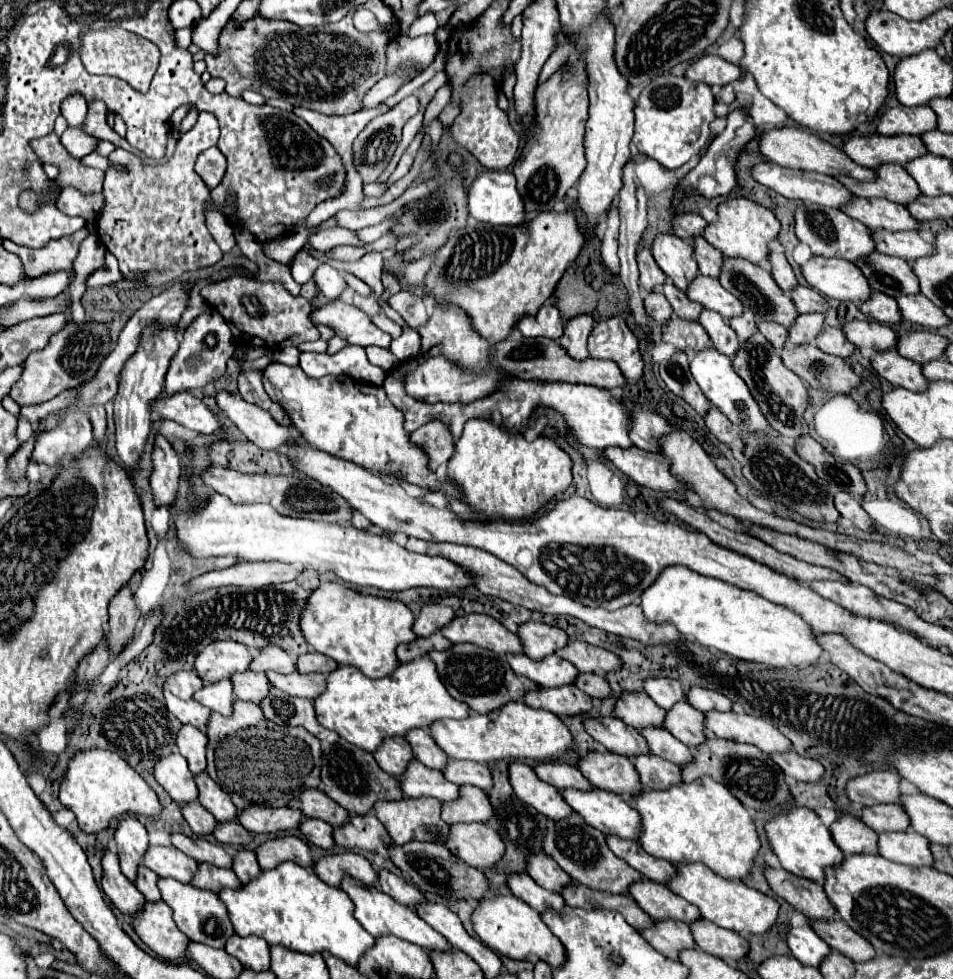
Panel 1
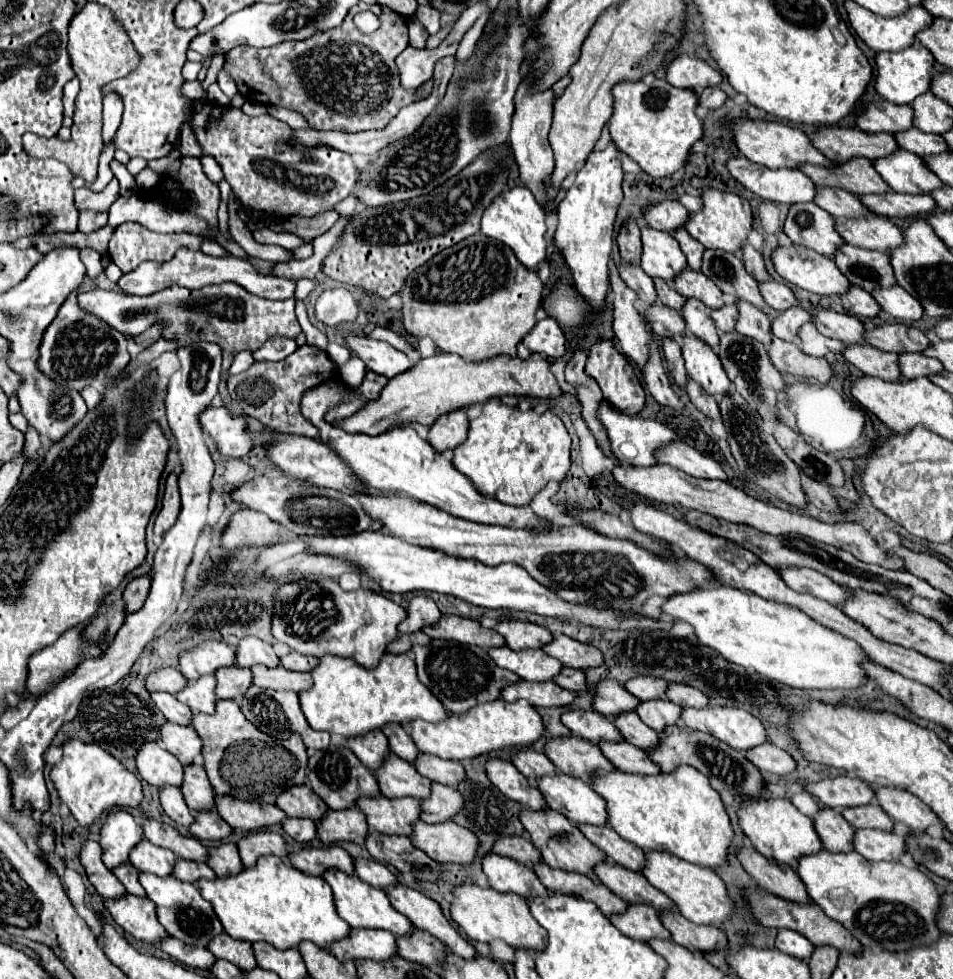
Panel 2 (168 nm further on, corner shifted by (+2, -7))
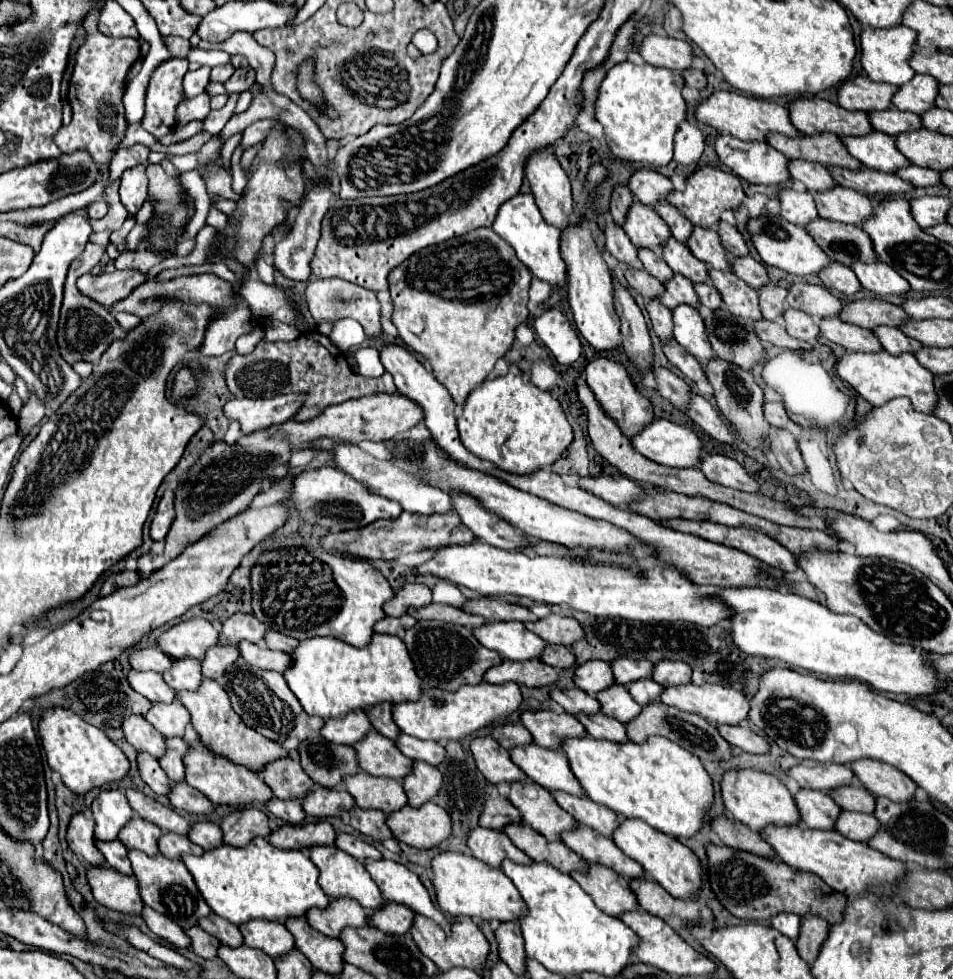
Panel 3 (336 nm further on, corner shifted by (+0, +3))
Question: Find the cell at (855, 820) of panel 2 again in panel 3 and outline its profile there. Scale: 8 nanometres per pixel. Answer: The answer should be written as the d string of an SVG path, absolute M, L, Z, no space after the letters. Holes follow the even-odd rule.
M852 784L852 786L842 786L840 790L832 790L830 796L842 810L854 810L854 812L864 812L864 814L874 814L876 808L876 798L864 786Z

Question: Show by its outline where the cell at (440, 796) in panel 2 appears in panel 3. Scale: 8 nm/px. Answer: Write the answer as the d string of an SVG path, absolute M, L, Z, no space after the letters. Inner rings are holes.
M414 762L412 774L404 778L404 790L408 796L408 804L414 808L434 800L440 792L440 786L442 786L440 770L424 762Z

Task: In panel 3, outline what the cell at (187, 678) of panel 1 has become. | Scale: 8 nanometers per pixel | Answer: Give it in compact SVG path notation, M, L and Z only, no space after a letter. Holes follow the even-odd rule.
M142 648L142 650L132 650L130 652L130 664L134 670L140 670L140 672L148 672L148 670L154 670L154 672L166 672L172 668L172 658L168 658L168 654L164 654L162 650L156 650L156 648Z

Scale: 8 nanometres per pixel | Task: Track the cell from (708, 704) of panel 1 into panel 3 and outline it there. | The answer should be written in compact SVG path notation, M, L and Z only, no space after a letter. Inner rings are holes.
M658 662L652 672L652 680L662 684L664 688L668 686L684 686L692 682L692 670L684 662Z

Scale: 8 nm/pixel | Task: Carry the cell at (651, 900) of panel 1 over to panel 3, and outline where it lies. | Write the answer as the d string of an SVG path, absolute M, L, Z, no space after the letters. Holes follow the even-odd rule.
M578 826L574 832L566 832L562 842L590 864L606 866L628 880L644 878L644 868L628 858L612 840L604 840L588 826Z

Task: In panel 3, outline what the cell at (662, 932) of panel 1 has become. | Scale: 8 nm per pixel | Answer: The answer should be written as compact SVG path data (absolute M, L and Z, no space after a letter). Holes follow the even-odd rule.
M590 864L588 874L574 874L572 876L596 902L596 906L610 914L620 916L624 912L640 912L640 904L636 894L630 888L630 880L608 870L600 864Z

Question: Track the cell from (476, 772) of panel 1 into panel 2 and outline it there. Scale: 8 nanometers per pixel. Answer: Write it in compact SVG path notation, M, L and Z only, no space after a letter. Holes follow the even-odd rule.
M418 754L414 760L414 768L428 780L440 782L446 786L456 786L458 782L462 782L466 778L460 762L444 760L444 758L430 756L430 754Z

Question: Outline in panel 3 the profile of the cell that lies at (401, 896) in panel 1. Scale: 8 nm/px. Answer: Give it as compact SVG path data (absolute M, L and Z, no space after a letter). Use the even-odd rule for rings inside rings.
M338 834L336 846L338 846L340 850L348 852L350 856L362 860L362 862L364 862L364 860L380 860L380 858L382 858L382 854L380 854L374 846L370 846L368 842L360 840L360 838L356 838L356 836L350 836L350 834Z

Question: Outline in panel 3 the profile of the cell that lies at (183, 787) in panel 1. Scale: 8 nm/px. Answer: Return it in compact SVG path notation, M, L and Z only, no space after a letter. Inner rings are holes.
M130 716L124 718L122 730L126 734L126 740L138 750L152 754L154 758L162 758L166 754L166 742L164 736L144 718L144 716Z

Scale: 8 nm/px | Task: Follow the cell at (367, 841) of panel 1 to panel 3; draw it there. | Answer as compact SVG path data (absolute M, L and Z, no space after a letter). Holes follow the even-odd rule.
M314 788L304 800L304 812L308 816L314 818L326 818L326 816L344 816L346 812L350 812L354 808L354 798L342 790L342 788L334 788L334 790L326 790L326 788Z

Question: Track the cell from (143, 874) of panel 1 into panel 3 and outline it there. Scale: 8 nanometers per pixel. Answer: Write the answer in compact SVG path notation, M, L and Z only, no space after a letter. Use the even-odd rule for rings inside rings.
M120 840L116 842L96 842L98 850L104 854L106 862L110 868L114 868L116 872L122 872L126 876L132 876L132 868L128 862L128 850L124 848L124 844Z

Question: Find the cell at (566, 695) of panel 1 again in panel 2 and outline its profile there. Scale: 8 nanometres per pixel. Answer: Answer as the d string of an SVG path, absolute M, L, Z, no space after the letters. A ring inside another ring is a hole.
M520 680L518 684L510 684L510 686L502 688L502 700L516 702L518 698L528 700L536 708L538 706L544 706L544 708L550 708L550 706L566 708L574 700L574 694L564 690L564 688L558 688L558 684L554 684L550 680L548 682L540 682L540 684Z

